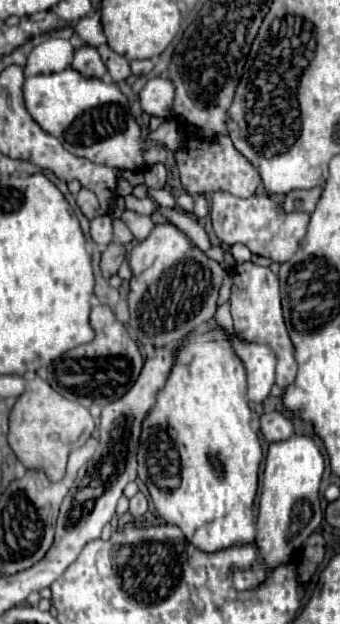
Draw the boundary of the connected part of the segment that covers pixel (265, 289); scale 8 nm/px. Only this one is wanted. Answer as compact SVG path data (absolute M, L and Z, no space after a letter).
M251 262L235 266L233 274L233 288L231 288L231 314L235 320L235 330L241 338L255 342L255 344L267 344L277 354L277 386L287 388L297 374L297 362L293 358L293 344L289 340L283 314L281 314L281 296L279 296L279 278L271 272L271 268L255 266Z

